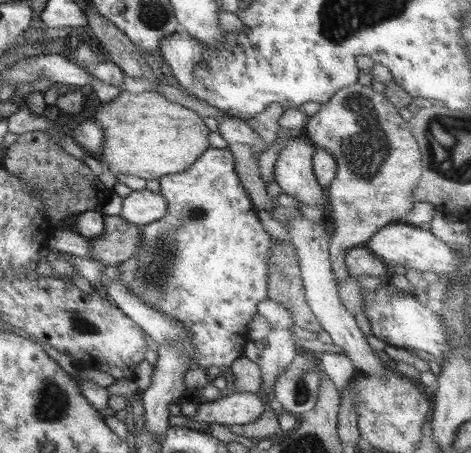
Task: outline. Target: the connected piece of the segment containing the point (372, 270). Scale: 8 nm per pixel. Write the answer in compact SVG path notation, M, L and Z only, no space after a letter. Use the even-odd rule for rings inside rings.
M362 245L349 249L345 253L345 262L348 267L349 274L353 277L360 277L364 275L378 276L384 283L389 284L391 268L384 263L378 256L375 256Z

